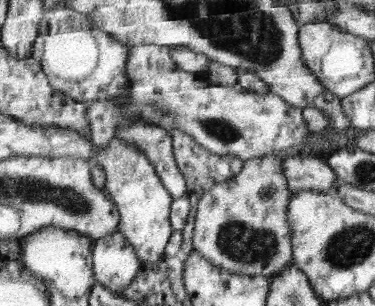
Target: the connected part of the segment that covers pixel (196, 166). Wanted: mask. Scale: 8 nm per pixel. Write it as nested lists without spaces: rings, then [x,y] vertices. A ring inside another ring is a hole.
[[[174,129],[173,146],[177,162],[179,163],[180,171],[183,172],[187,179],[188,196],[190,199],[190,216],[186,228],[184,228],[184,246],[182,246],[181,257],[185,260],[190,256],[190,253],[195,250],[193,244],[193,236],[195,232],[195,220],[197,217],[197,210],[199,202],[204,198],[207,192],[210,192],[217,185],[233,180],[236,174],[239,174],[245,166],[245,160],[232,155],[219,155],[208,150],[206,147],[200,145],[190,133],[180,129]]]

